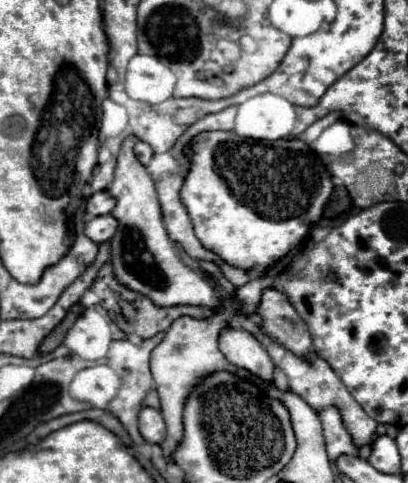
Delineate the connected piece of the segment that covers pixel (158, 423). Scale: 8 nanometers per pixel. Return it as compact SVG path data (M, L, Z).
M143 407L143 411L139 413L139 431L147 443L161 445L165 439L165 421L161 411Z

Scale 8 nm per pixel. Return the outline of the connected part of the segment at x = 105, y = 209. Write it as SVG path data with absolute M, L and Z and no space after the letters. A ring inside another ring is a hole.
M95 193L87 199L85 203L85 213L89 217L97 217L97 215L109 215L115 207L115 199L111 199L107 193Z

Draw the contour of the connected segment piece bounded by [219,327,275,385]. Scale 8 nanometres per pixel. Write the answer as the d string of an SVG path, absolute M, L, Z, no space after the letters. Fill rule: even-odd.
M227 327L221 331L219 349L231 365L249 371L251 375L259 377L265 385L273 383L275 363L251 333Z

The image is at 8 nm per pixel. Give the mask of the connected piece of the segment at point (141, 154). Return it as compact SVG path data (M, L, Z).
M137 141L135 143L135 155L137 155L137 159L139 159L141 165L147 165L151 161L151 157L153 157L153 151L151 151L151 147L147 143Z

